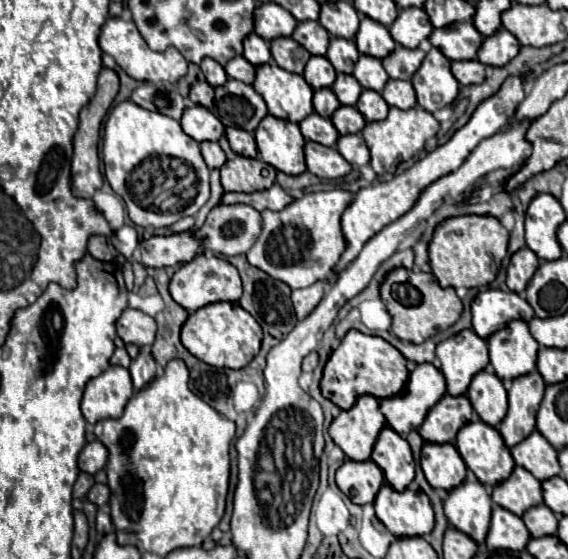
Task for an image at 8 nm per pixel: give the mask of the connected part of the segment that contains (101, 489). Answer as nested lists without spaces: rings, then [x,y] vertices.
[[[95,483],[89,493],[87,493],[87,499],[95,505],[105,505],[109,501],[109,491],[107,491],[107,485],[103,483]]]

